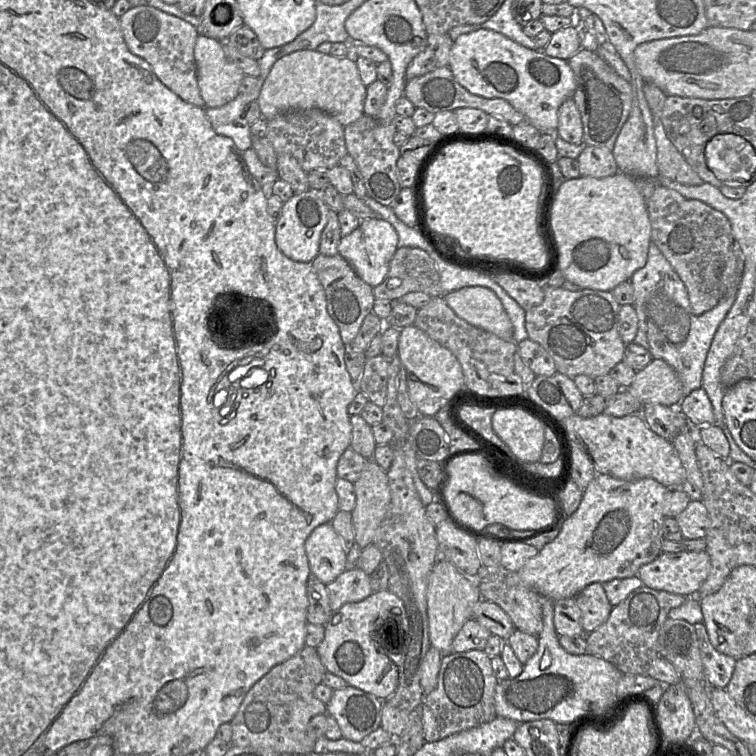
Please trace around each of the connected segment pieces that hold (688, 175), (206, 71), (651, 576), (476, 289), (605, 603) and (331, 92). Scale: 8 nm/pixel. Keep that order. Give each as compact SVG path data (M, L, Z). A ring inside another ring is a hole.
M659 115L653 116L659 174L687 186L704 183L666 135Z
M198 35L194 46L197 80L205 108L218 108L240 92L245 74L226 55L225 43Z
M704 551L662 552L652 562L641 566L637 575L643 585L655 590L697 597L711 568Z
M469 286L442 295L447 305L469 324L514 342L513 325L497 295L482 286Z
M599 582L587 585L574 599L581 611L581 625L585 634L602 625L608 619L613 608L602 583Z
M298 50L273 64L257 102L266 120L288 111L319 109L345 127L364 115L365 98L366 87L355 61L316 50Z

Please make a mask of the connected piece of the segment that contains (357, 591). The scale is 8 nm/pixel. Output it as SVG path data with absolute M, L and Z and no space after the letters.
M358 567L345 570L326 587L332 611L339 610L346 603L362 601L373 593L370 575Z

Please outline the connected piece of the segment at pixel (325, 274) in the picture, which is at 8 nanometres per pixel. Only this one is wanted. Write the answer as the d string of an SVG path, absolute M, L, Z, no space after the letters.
M318 254L312 261L312 266L324 288L327 311L337 324L343 343L346 347L350 347L364 318L373 310L375 302L373 287L364 282L339 254L335 256Z

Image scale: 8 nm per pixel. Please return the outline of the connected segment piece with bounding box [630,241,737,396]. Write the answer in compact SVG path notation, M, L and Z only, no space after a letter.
M653 241L649 243L645 266L634 272L630 282L634 288L633 307L638 317L638 330L633 342L646 348L654 359L667 362L676 371L684 396L700 388L713 337L733 306L737 293L727 293L713 309L695 315L685 284Z

